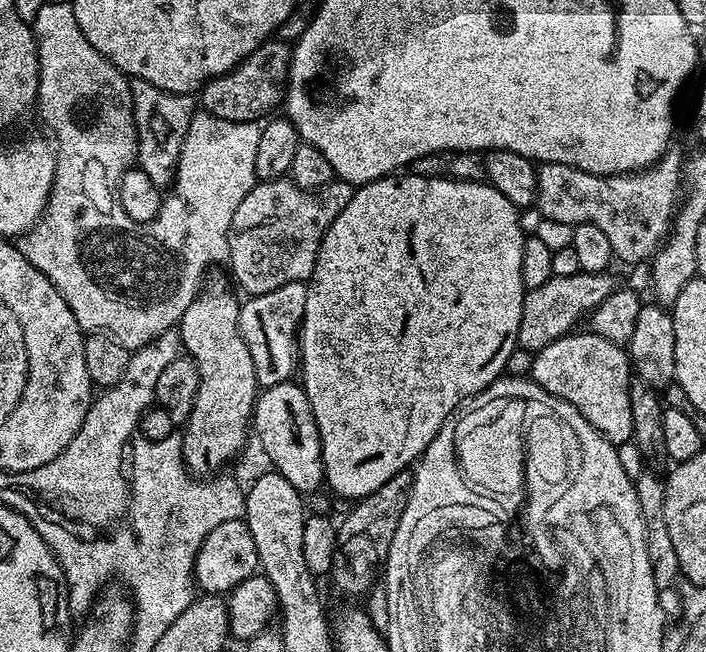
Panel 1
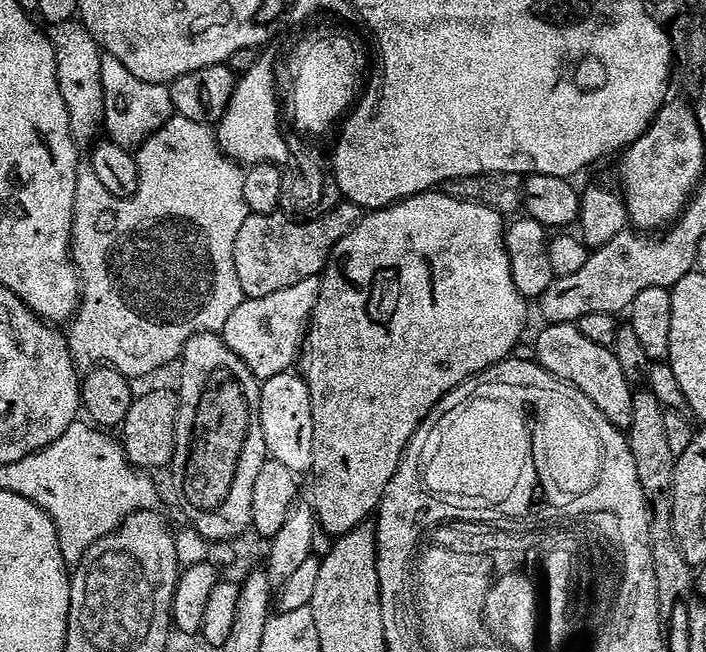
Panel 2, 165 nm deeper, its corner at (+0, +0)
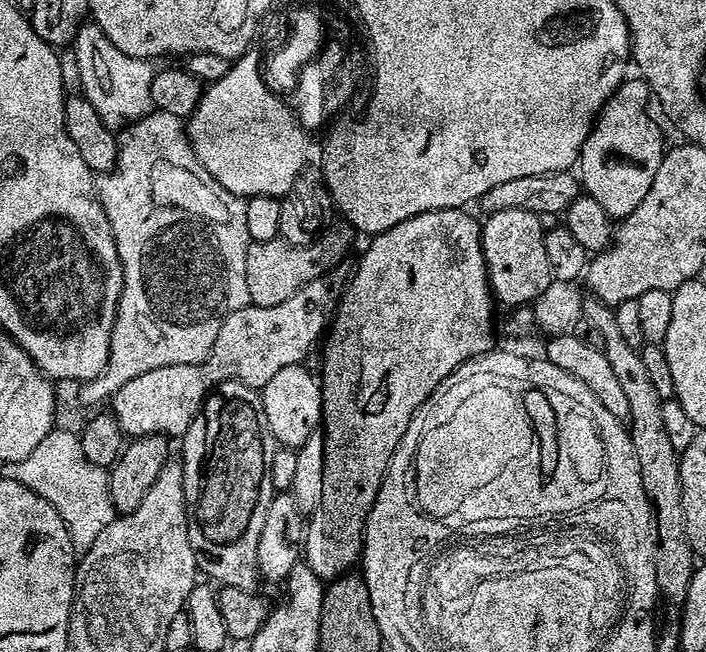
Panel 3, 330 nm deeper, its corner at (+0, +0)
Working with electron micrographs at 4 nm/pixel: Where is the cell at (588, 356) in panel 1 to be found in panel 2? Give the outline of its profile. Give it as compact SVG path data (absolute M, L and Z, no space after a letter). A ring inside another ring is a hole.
M545 323L543 327L536 336L536 363L541 364L558 379L577 388L582 394L586 394L586 398L590 398L590 402L598 406L605 420L609 420L616 428L626 430L630 426L630 417L634 411L634 388L628 383L626 374L622 374L622 366L618 366L618 358L614 358L611 348L598 346L598 342L590 342L590 338L585 338L575 323Z

